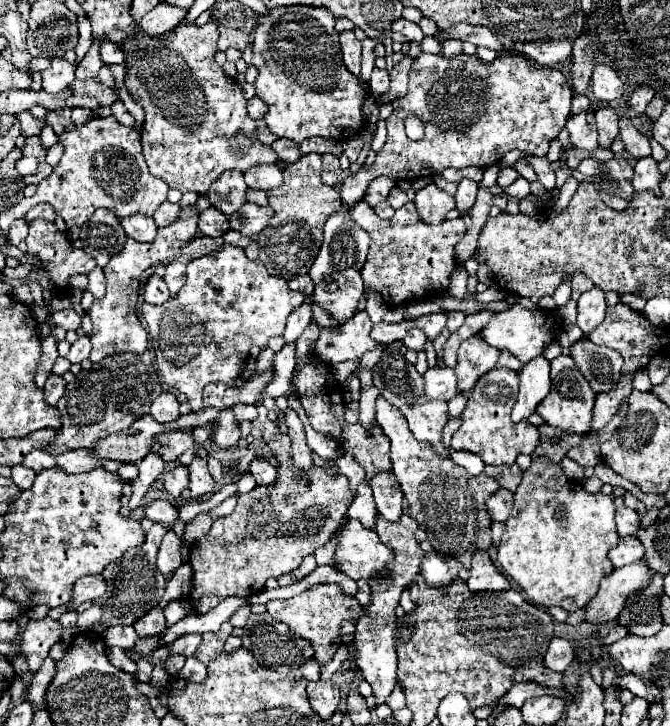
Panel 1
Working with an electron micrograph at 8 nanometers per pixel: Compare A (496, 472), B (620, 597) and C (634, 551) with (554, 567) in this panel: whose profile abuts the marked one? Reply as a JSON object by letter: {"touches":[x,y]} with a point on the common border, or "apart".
{"A":{"touches":[519,483]},"B":{"touches":[598,588]},"C":{"touches":[608,552]}}

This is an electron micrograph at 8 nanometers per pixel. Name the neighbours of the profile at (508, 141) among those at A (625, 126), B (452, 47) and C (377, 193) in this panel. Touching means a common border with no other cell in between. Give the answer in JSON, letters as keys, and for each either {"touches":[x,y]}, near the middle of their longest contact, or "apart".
{"A":"apart","B":{"touches":[450,57]},"C":{"touches":[377,177]}}

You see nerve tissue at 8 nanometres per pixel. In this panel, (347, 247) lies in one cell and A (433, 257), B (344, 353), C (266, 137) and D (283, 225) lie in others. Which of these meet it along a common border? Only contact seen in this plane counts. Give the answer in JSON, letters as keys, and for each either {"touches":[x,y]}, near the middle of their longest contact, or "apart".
{"A":{"touches":[367,249]},"B":{"touches":[349,319]},"C":"apart","D":{"touches":[323,236]}}

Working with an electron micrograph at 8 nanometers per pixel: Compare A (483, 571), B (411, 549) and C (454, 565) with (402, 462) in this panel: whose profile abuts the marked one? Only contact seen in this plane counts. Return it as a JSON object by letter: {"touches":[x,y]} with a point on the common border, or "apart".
{"A":{"touches":[474,554]},"B":{"touches":[412,518]},"C":{"touches":[450,555]}}

